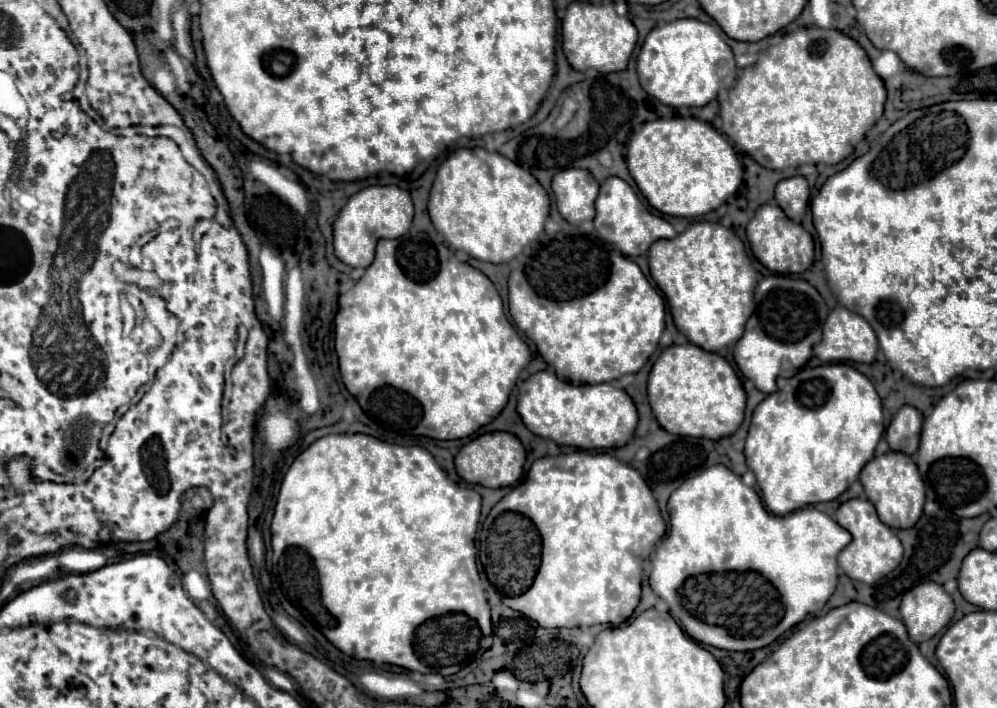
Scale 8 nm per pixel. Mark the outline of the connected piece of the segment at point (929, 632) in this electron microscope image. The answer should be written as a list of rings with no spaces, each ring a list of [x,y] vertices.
[[[923,582],[903,596],[899,612],[907,626],[909,638],[919,644],[931,640],[951,622],[955,604],[941,584]]]

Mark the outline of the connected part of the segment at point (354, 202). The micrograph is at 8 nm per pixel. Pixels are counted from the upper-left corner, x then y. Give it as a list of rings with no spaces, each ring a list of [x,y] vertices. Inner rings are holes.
[[[369,186],[349,198],[333,224],[335,254],[347,266],[367,268],[375,258],[375,244],[381,238],[403,236],[413,222],[413,202],[407,190],[399,186]]]

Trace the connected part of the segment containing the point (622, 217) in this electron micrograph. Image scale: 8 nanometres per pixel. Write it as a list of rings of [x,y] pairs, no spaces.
[[[609,176],[599,190],[599,196],[595,200],[595,208],[597,208],[597,216],[595,216],[595,230],[599,232],[599,238],[609,242],[611,246],[615,246],[619,252],[623,252],[625,256],[641,256],[647,254],[649,246],[655,240],[661,238],[675,238],[677,232],[675,228],[663,220],[661,216],[651,214],[641,200],[637,198],[635,190],[621,178],[617,176]]]

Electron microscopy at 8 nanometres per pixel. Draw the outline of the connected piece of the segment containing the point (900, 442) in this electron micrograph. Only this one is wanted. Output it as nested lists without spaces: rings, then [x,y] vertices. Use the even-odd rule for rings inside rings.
[[[903,406],[887,428],[887,442],[891,450],[903,454],[915,454],[919,448],[923,414],[913,406]]]

